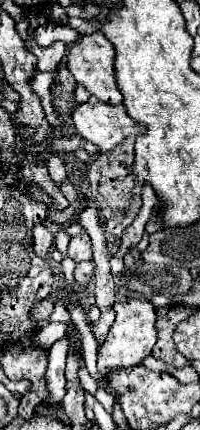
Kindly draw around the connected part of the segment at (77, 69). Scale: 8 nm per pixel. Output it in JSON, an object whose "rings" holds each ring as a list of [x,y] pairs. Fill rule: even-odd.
{"rings":[[[97,31],[93,35],[79,37],[67,53],[67,69],[71,71],[77,83],[81,83],[91,95],[99,97],[103,103],[119,105],[123,101],[123,95],[115,79],[115,49],[113,49],[113,43],[103,33]]]}

